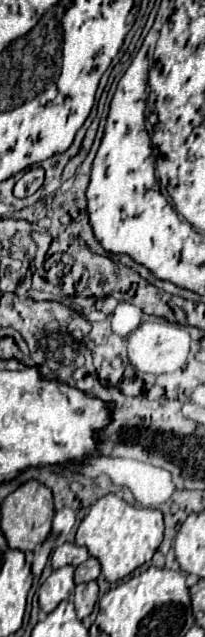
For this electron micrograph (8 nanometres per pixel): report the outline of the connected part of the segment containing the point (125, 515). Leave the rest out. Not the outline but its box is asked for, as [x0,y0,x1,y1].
[76,493,164,583]

